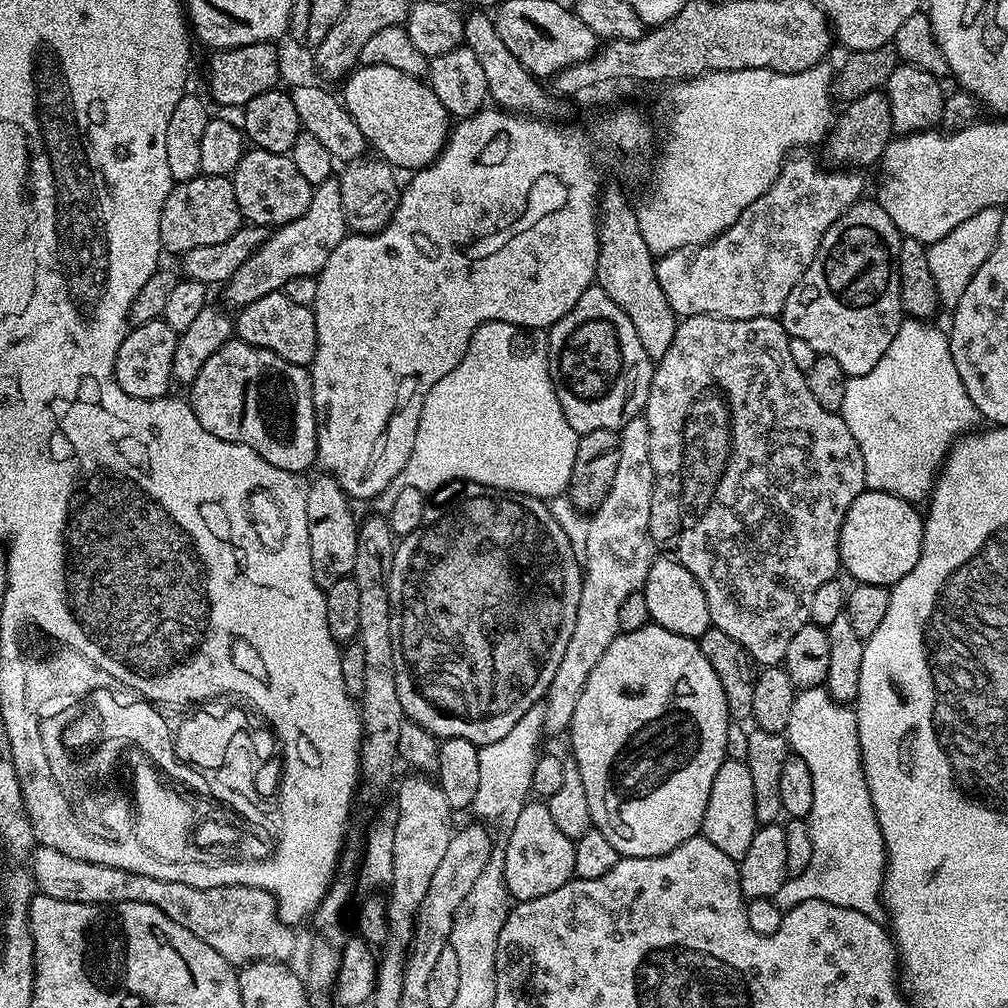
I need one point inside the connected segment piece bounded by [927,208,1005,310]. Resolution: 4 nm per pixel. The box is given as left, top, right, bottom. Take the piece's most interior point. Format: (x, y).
(953, 260)

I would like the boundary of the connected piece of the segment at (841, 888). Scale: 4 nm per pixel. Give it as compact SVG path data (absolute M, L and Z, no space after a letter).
M827 687L799 689L794 706L790 709L786 735L789 749L795 755L801 756L806 766L810 766L810 774L814 778L814 806L806 818L810 839L814 842L814 854L810 858L810 866L806 866L802 874L785 880L782 890L778 890L774 898L776 905L782 910L787 910L802 902L821 900L839 908L853 908L858 910L858 914L866 914L871 920L880 920L886 912L882 893L888 855L864 777L855 711L847 703L835 700L828 693Z

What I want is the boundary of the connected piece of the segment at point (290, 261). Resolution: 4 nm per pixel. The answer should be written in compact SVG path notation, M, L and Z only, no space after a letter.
M333 178L315 185L306 214L275 229L268 239L264 240L262 246L246 262L242 262L238 270L234 270L228 283L223 285L223 303L229 309L239 310L257 298L263 298L265 294L281 291L286 282L290 282L290 278L319 277L326 266L326 258L334 254L338 242L342 242L349 232L346 213L342 206L339 179Z

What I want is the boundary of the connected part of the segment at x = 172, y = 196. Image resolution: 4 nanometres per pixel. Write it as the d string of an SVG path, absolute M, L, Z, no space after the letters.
M198 175L192 180L181 180L170 190L166 202L162 206L160 219L160 246L165 253L183 254L198 246L215 246L217 242L226 242L230 234L234 234L242 226L242 217L238 198L234 198L234 186L227 176Z

